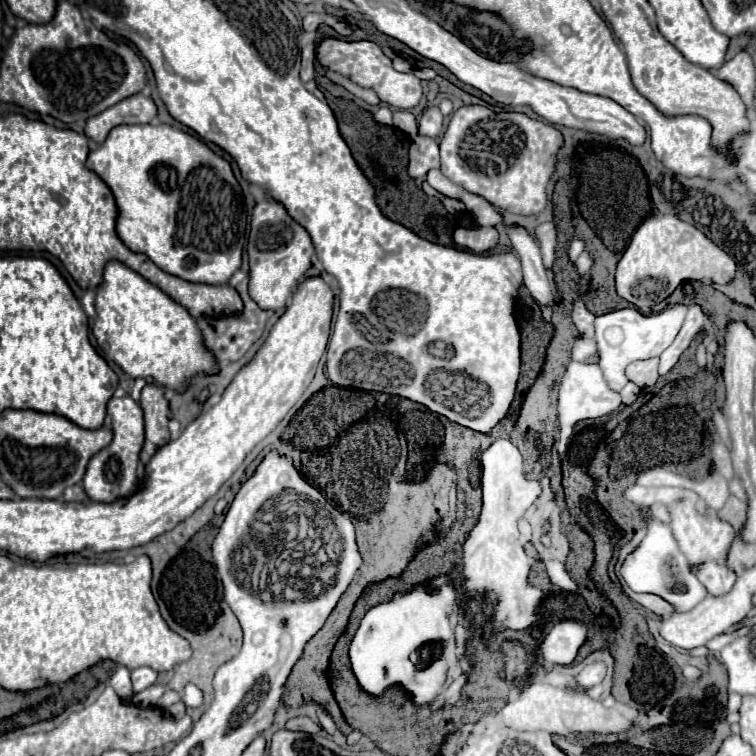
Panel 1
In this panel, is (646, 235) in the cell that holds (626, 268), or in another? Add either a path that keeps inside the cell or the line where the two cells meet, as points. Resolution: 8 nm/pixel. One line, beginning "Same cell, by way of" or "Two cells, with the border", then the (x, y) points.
Same cell, by way of (633, 250)

